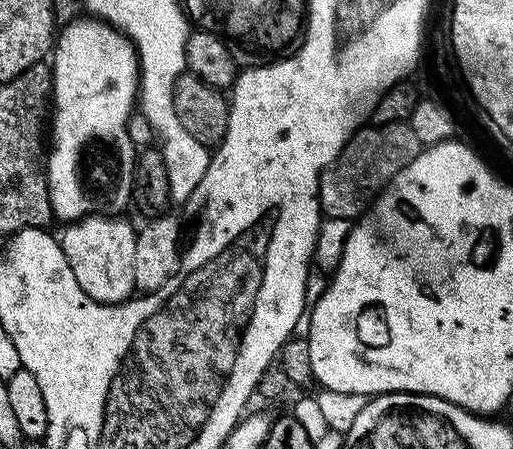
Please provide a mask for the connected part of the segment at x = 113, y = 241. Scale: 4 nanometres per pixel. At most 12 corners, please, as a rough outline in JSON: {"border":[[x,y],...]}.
{"border":[[105,213],[59,235],[96,303],[135,291],[137,231]]}

